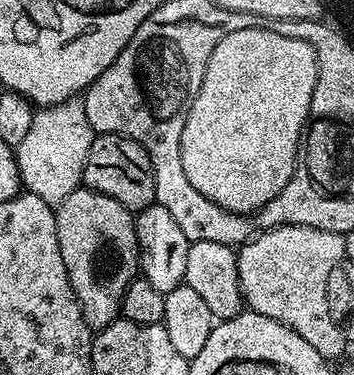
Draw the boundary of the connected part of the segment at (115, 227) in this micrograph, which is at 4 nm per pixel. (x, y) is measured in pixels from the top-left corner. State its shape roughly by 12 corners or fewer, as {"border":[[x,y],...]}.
{"border":[[82,185],[55,211],[87,326],[140,274],[135,215]]}

